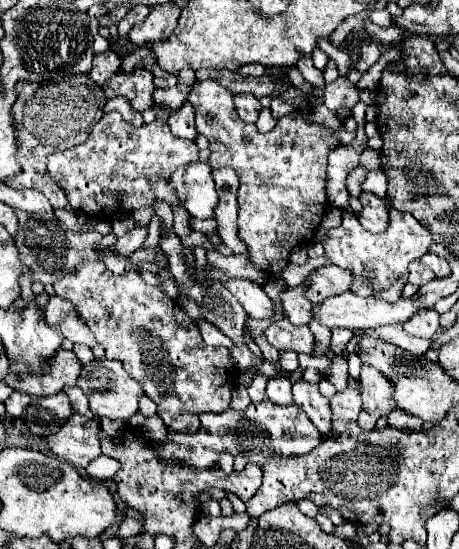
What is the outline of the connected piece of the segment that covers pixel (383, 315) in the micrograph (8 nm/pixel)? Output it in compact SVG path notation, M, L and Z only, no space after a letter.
M346 291L344 295L334 295L328 297L322 305L312 307L312 319L316 319L324 327L346 327L346 329L372 329L380 325L392 325L392 323L406 323L412 315L416 313L416 297L410 299L400 299L398 303L390 305L382 299L372 299L372 297L360 297L352 291Z

